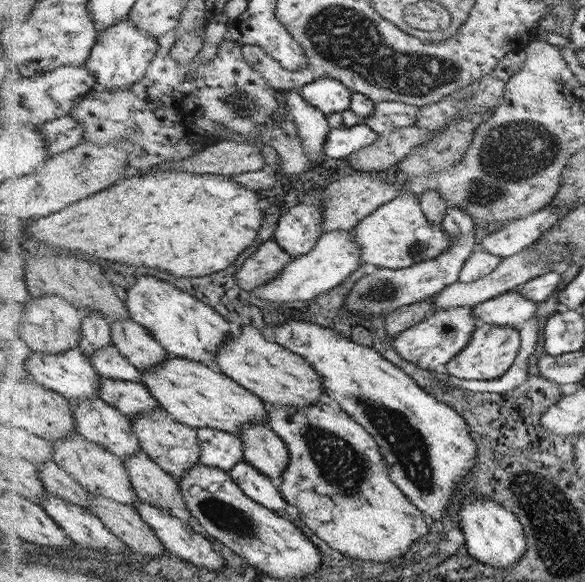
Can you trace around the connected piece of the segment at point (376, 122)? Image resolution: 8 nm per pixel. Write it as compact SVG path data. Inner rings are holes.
M384 101L376 103L373 114L365 117L362 122L381 135L394 128L415 125L418 114L419 109L415 106L396 101Z

